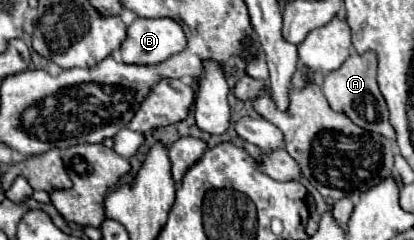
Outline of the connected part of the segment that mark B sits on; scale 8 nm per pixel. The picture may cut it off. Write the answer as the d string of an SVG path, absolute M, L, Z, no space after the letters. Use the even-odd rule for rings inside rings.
M137 18L127 28L127 40L121 44L125 64L153 66L179 54L187 46L183 28L171 18Z

